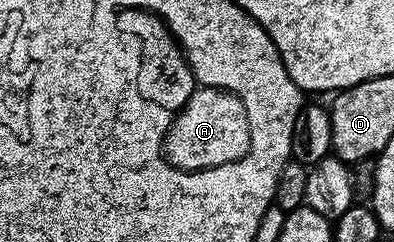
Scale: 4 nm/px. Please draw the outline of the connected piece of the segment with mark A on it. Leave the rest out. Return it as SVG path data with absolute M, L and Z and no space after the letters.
M199 86L172 119L163 138L163 154L178 170L208 170L239 160L248 152L251 142L248 110L239 96L228 90Z

